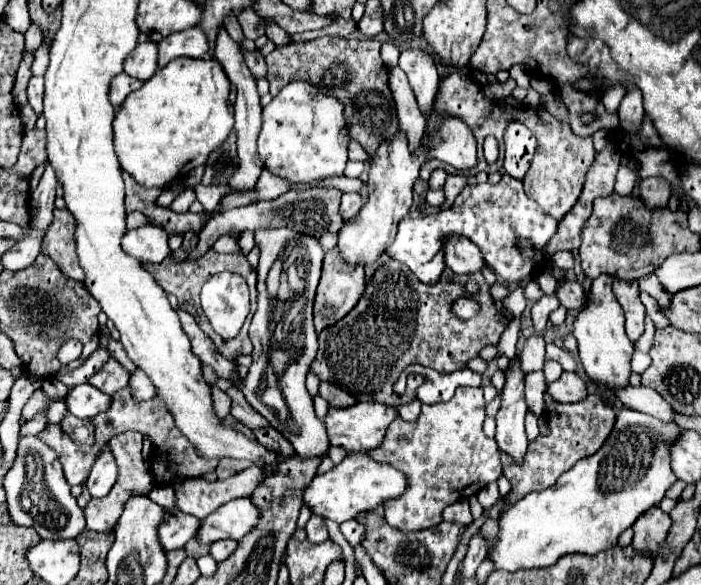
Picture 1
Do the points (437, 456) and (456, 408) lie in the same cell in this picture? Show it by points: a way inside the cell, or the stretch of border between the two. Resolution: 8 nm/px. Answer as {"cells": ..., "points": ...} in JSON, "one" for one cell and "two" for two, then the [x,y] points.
{"cells":"one","points":[[444,432]]}

